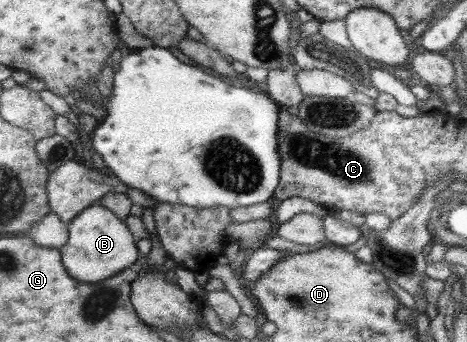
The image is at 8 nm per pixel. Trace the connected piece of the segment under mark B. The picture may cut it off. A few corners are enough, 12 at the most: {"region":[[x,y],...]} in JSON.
{"region":[[112,211],[68,226],[62,264],[80,282],[136,266],[136,239]]}

